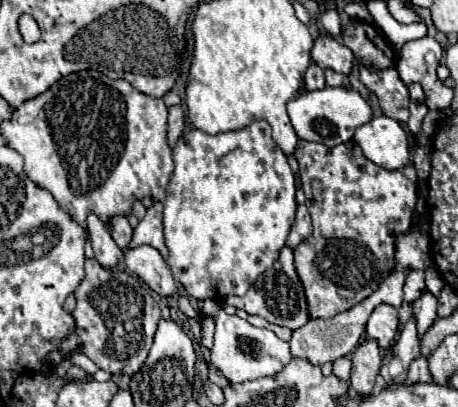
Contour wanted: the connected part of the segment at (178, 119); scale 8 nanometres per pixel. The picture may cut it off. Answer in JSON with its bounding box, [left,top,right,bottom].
[168,105,184,147]

